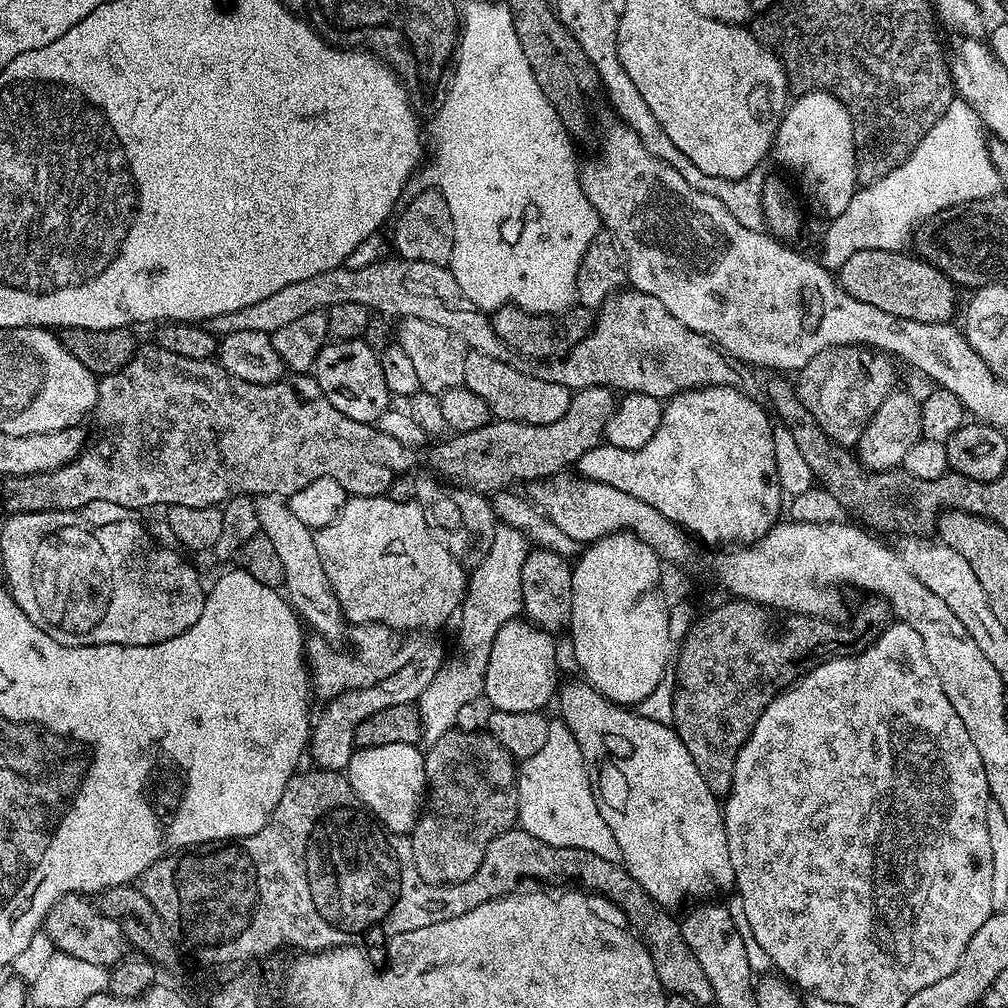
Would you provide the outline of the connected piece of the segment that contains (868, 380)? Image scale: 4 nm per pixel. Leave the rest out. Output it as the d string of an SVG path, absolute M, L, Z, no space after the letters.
M863 344L834 346L810 358L808 365L795 373L796 393L829 438L836 444L854 446L878 406L897 387L895 366L893 357Z

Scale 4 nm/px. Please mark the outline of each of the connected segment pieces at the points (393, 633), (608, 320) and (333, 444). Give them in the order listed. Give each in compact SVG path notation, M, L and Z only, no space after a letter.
M357 624L351 629L350 640L356 647L356 656L348 652L339 652L335 643L329 642L323 636L315 634L307 637L304 645L304 655L310 677L310 688L320 702L327 702L341 696L344 692L358 690L366 686L374 686L382 682L382 678L390 678L394 670L402 670L411 662L414 649L407 644L405 637L395 628L387 628L384 624Z
M635 290L615 292L595 313L592 331L578 346L565 356L537 363L534 372L573 390L602 386L625 393L650 394L662 402L691 388L726 386L749 394L755 393L756 388L749 365L733 360L712 340L690 330L690 326L682 326L658 298Z
M151 346L151 348L137 347L135 354L130 358L130 362L126 362L126 366L122 366L122 370L112 372L109 376L99 377L98 398L94 409L95 416L97 426L104 431L104 437L96 445L93 443L91 447L81 452L77 460L71 460L66 466L46 474L9 476L3 481L5 513L44 512L48 509L81 510L88 502L94 502L95 499L101 499L102 502L114 502L119 506L133 510L156 508L159 504L164 504L163 506L210 506L214 508L223 505L224 501L230 500L234 496L250 496L253 498L278 496L287 498L298 494L298 490L310 486L310 482L315 482L317 478L326 478L327 476L332 476L334 482L338 482L340 486L345 488L349 497L382 496L387 493L390 482L394 482L399 476L413 471L413 449L406 447L405 444L394 438L390 438L388 434L381 432L379 427L354 422L354 418L346 418L346 414L342 414L342 410L334 410L334 406L330 406L330 398L326 398L326 394L322 394L322 386L318 386L315 375L292 374L287 378L275 380L272 384L242 382L242 378L234 378L234 374L230 374L225 368L221 368L219 363L213 362L211 359L184 358L157 346Z

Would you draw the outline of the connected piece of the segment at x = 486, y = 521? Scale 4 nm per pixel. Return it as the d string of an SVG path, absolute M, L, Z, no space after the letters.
M427 475L416 476L415 503L424 511L430 534L456 559L457 564L466 570L478 567L490 550L490 542L494 542L494 530L498 526L489 497L468 488L457 488L435 475Z

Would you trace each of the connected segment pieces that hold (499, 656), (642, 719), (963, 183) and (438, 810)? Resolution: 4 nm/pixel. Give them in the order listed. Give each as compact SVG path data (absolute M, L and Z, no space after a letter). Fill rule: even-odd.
M522 618L501 626L489 652L486 668L484 698L495 711L530 713L541 711L558 690L558 654L555 637Z
M587 682L580 684L568 684L559 689L558 702L560 700L559 719L564 721L564 725L574 734L578 746L582 750L584 765L588 768L588 777L592 779L592 790L596 793L596 805L600 811L600 816L604 820L605 826L610 830L614 842L618 842L620 860L624 868L654 898L661 908L669 910L675 909L675 904L680 904L683 900L692 899L692 902L704 902L709 898L720 898L723 892L733 891L736 879L734 878L734 866L730 863L730 850L726 842L726 826L724 825L724 814L721 801L706 786L702 774L698 774L698 766L694 766L694 758L690 758L690 750L682 742L682 738L676 733L675 727L663 724L657 720L651 720L645 716L637 714L631 707L623 704L616 704L613 700L607 700L597 688L592 687Z
M953 99L952 104L942 114L938 122L925 136L920 139L918 146L890 174L872 184L857 187L854 198L850 198L850 206L840 216L831 217L828 228L828 245L818 259L825 268L839 270L842 262L850 258L858 250L877 248L891 252L903 252L909 246L908 239L913 239L921 222L931 221L932 217L939 216L941 212L955 208L958 204L969 204L972 200L981 200L987 196L997 195L1001 191L1000 175L988 153L989 141L984 140L985 129L980 122L980 115L964 100Z
M453 730L427 749L424 773L426 803L410 833L414 866L418 866L421 878L431 884L461 884L482 866L490 842L517 823L513 785L518 768L514 757L492 736L463 736ZM467 756L480 763L481 772L476 768L456 768L455 760Z

